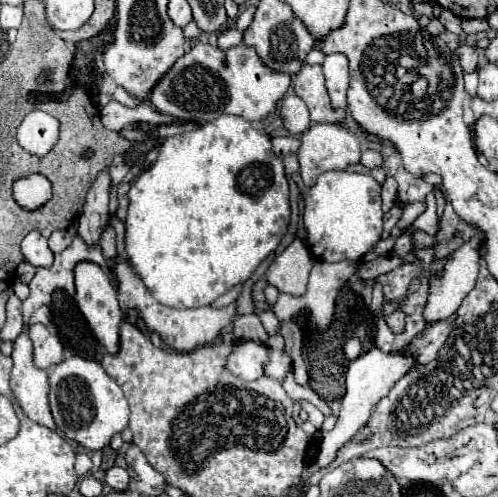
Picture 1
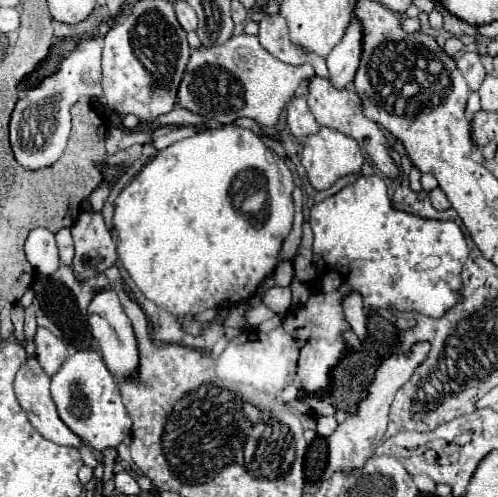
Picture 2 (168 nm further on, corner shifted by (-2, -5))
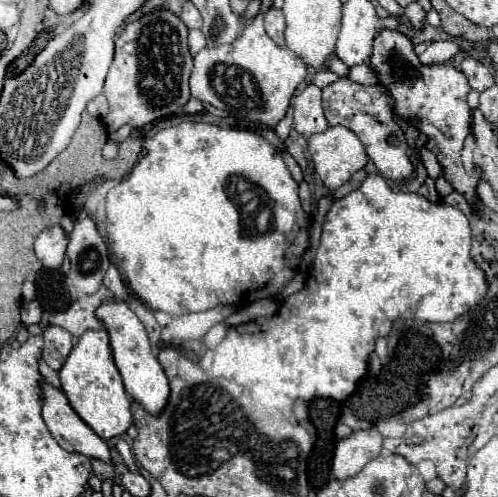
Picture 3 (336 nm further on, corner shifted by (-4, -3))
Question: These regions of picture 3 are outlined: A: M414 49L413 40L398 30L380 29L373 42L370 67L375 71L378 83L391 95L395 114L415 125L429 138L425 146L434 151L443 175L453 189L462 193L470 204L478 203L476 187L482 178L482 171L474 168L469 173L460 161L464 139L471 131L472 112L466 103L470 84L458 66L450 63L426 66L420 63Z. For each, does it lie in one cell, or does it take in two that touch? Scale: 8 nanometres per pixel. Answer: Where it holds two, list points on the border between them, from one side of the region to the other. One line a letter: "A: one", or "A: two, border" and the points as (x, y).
A: one

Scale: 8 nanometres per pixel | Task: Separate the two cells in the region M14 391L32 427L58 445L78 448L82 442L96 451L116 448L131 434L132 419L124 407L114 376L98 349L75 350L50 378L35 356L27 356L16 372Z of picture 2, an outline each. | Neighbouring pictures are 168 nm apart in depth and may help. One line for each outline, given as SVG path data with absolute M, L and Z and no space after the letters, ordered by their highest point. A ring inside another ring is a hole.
M98 349L75 350L51 378L51 397L64 425L96 451L116 448L131 434L132 419L124 407L114 376Z
M27 356L25 363L16 372L13 386L18 404L28 416L32 427L42 437L58 445L74 448L78 448L81 445L82 440L75 433L72 433L58 416L56 404L54 404L54 400L51 397L51 378L43 371L35 356Z

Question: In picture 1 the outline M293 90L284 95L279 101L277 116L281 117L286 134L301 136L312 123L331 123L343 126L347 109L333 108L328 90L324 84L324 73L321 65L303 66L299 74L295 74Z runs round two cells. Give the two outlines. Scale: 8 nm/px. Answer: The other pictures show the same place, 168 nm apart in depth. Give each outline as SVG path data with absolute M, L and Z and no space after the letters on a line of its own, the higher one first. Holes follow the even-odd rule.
M305 64L295 77L292 92L302 98L308 106L312 123L331 123L339 126L345 124L348 111L332 107L321 65Z
M292 91L279 101L277 116L281 117L286 134L301 136L311 126L308 106Z

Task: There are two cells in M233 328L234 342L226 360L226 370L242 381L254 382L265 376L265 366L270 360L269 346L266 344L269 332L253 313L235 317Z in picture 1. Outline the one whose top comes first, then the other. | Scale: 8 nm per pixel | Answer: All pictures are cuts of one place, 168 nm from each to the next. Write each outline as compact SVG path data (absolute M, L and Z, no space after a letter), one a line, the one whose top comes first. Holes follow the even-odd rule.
M250 313L235 317L231 329L234 328L234 340L253 340L253 342L267 343L269 332L264 329L260 318Z
M234 340L233 348L226 360L226 370L242 381L255 381L265 376L265 366L268 365L269 346L266 343L253 340Z

